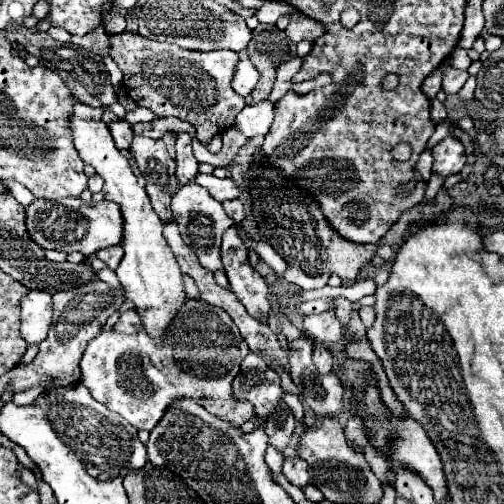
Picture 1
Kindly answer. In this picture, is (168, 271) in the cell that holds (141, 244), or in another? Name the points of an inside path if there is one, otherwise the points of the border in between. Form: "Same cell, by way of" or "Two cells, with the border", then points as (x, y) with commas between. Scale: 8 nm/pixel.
Same cell, by way of (148, 262)

